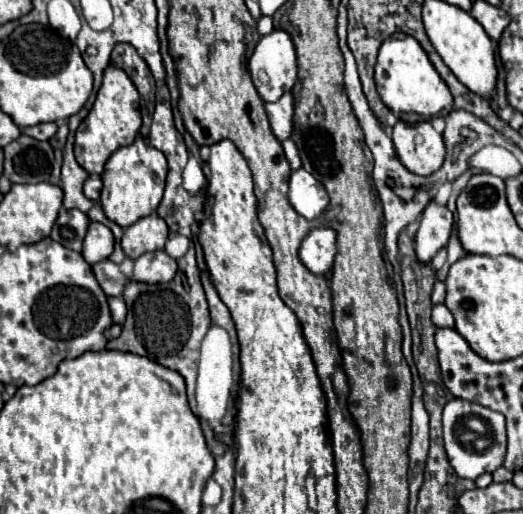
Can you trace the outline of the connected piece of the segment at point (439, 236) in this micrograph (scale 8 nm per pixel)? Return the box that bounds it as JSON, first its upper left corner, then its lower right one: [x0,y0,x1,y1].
[415,201,453,263]

